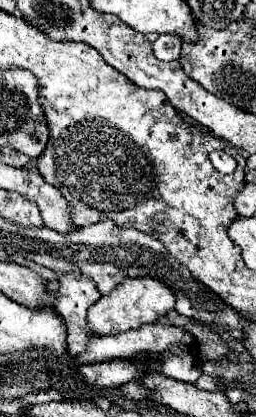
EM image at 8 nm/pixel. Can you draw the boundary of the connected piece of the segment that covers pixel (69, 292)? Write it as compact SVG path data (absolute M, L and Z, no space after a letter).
M55 274L59 290L55 292L55 310L67 324L67 348L73 356L85 352L89 328L87 308L93 306L101 294L91 278L77 274Z

